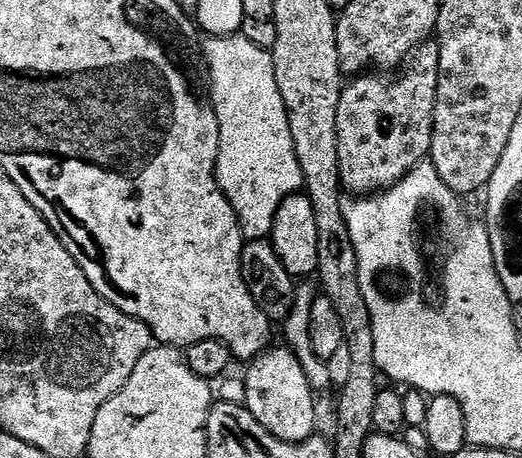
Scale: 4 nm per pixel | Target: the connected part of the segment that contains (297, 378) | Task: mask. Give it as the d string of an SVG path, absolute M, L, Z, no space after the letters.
M267 348L259 358L249 363L246 374L246 409L256 416L272 436L276 436L285 442L303 442L315 437L314 421L318 414L314 411L314 398L316 391L308 384L308 376L296 360L294 351L289 348L274 350Z

